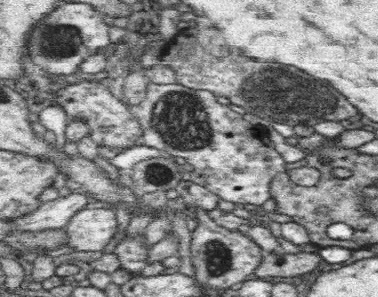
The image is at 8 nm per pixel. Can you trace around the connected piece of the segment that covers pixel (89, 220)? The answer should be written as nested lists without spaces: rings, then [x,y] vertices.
[[[84,209],[65,226],[68,246],[75,251],[103,250],[118,231],[115,210]]]

